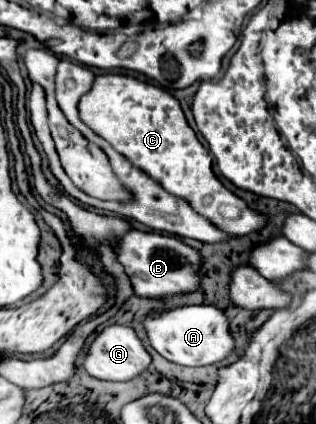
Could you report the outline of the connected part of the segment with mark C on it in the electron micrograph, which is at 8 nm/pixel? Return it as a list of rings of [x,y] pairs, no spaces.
[[[100,74],[90,92],[80,98],[80,118],[102,138],[106,138],[134,166],[158,180],[164,190],[186,198],[190,206],[214,222],[218,228],[244,236],[258,232],[268,224],[268,218],[250,208],[242,198],[230,192],[212,172],[210,150],[198,140],[188,126],[180,102],[160,86],[142,82],[126,74]]]

